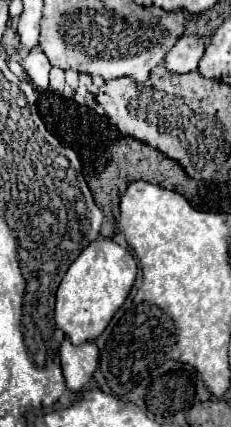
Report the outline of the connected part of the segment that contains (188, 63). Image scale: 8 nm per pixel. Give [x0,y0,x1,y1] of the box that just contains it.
[166,36,204,74]

